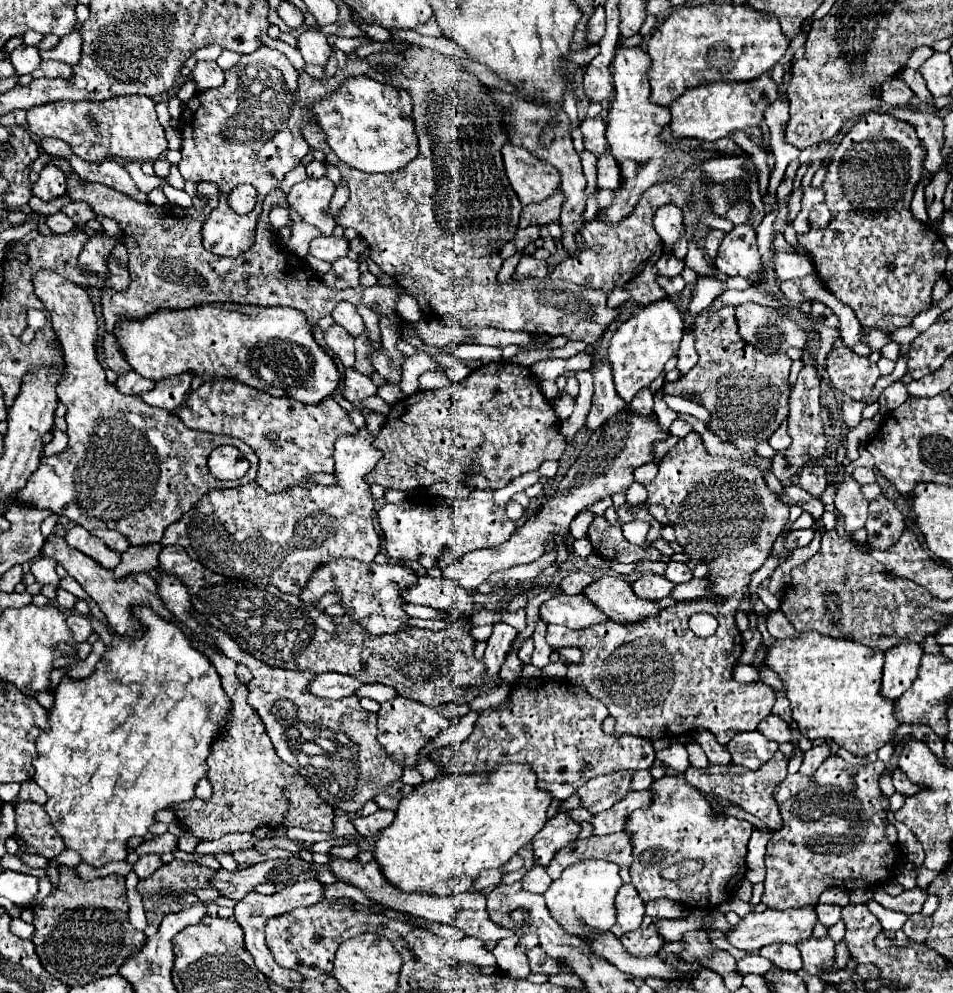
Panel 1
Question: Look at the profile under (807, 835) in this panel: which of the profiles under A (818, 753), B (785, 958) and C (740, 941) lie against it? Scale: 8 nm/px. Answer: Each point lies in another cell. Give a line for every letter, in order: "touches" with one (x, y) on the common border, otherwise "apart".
A: touches (814, 770)
B: apart
C: touches (791, 907)

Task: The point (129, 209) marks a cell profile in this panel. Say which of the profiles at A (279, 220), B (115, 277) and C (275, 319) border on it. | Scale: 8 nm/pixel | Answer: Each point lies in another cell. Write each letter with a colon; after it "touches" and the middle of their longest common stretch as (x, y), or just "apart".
A: touches (269, 213)
B: touches (128, 284)
C: touches (150, 314)

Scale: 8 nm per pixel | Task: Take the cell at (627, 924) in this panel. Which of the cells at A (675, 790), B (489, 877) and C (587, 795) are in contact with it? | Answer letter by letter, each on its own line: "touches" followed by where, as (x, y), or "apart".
A: touches (637, 892)
B: apart
C: apart

